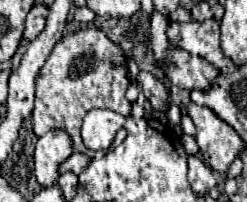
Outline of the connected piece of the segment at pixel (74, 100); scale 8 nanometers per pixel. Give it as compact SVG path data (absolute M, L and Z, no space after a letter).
M93 23L77 29L75 33L59 39L49 55L49 59L45 61L45 65L41 67L37 81L35 81L35 109L33 109L33 125L35 125L35 135L41 137L51 129L65 129L71 139L73 139L73 149L79 153L85 153L89 157L97 157L97 151L91 151L83 145L81 141L81 121L85 117L87 111L99 107L99 109L111 109L117 111L121 115L131 115L131 103L125 97L127 87L131 85L129 73L127 73L127 57L125 51L119 43L113 43L101 29L97 29Z

